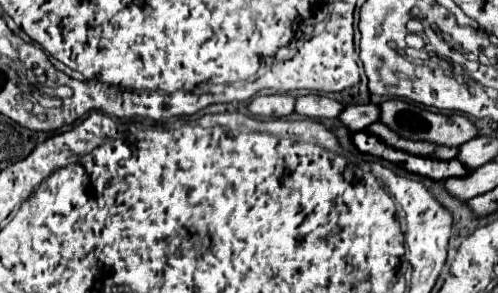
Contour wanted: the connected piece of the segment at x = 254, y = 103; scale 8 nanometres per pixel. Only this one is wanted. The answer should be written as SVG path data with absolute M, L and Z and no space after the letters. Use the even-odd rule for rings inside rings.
M274 94L274 96L256 96L248 102L248 112L256 116L282 118L294 112L296 98L290 94Z

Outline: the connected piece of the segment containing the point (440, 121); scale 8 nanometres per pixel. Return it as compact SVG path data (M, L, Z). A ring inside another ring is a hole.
M404 100L382 102L380 104L380 122L386 124L392 132L400 134L402 138L432 142L432 144L440 144L440 146L460 146L462 142L468 142L478 136L478 130L474 128L474 124L460 114L430 112L422 106L416 106L412 102L404 102Z

